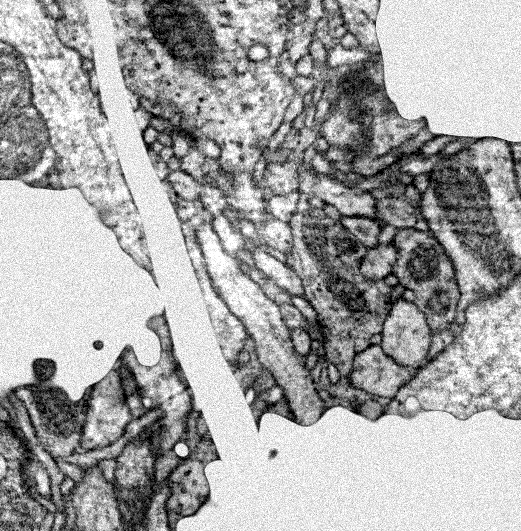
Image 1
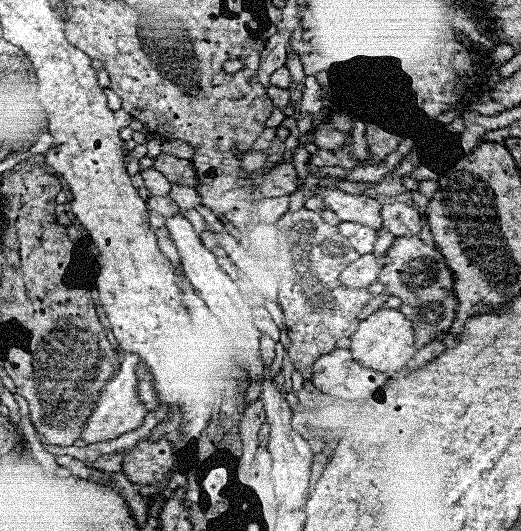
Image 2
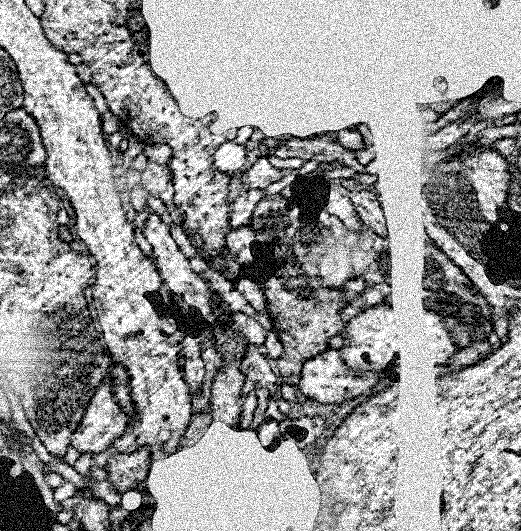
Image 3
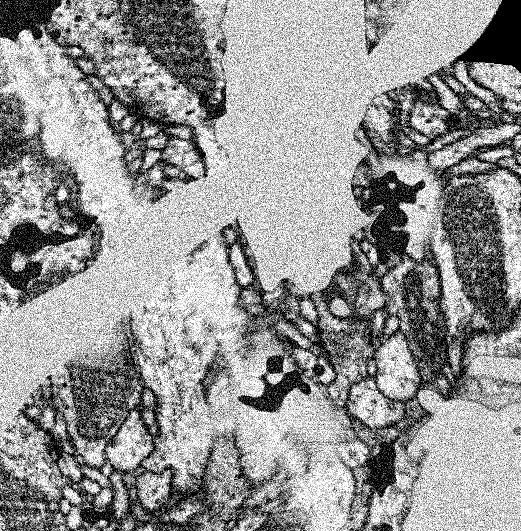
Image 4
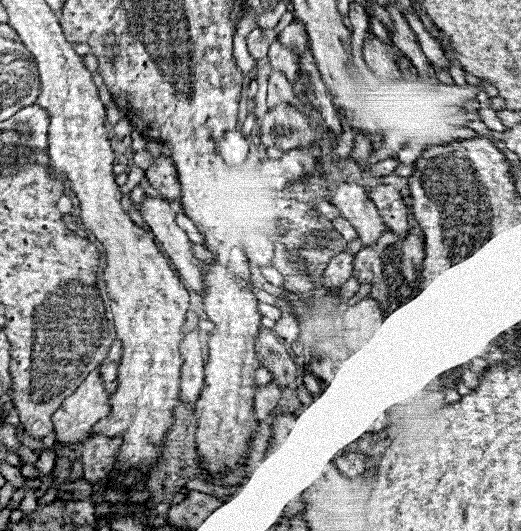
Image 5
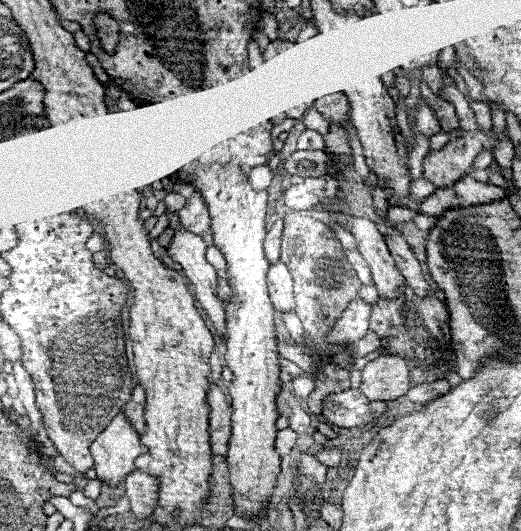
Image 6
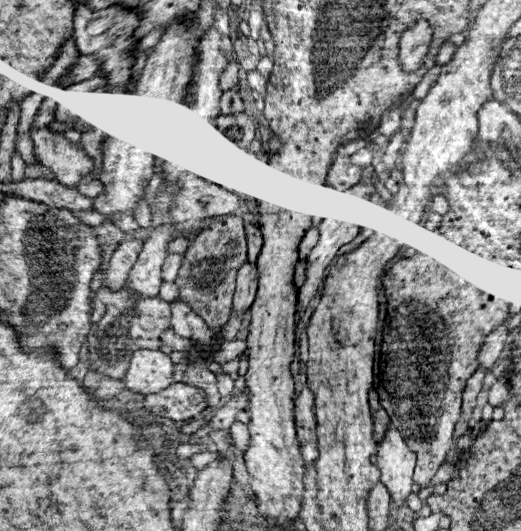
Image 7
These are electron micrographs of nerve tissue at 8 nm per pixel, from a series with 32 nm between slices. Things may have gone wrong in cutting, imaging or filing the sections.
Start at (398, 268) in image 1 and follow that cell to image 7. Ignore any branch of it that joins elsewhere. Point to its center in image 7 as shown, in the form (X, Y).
(125, 319)

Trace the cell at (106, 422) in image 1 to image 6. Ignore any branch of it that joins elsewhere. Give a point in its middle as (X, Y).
(114, 452)

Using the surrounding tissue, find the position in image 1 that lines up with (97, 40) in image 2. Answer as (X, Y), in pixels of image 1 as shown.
(86, 37)

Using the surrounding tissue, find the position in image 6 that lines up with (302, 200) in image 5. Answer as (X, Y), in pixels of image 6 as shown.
(318, 218)

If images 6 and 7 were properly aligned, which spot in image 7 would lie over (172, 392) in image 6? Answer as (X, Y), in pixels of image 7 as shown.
(344, 393)

